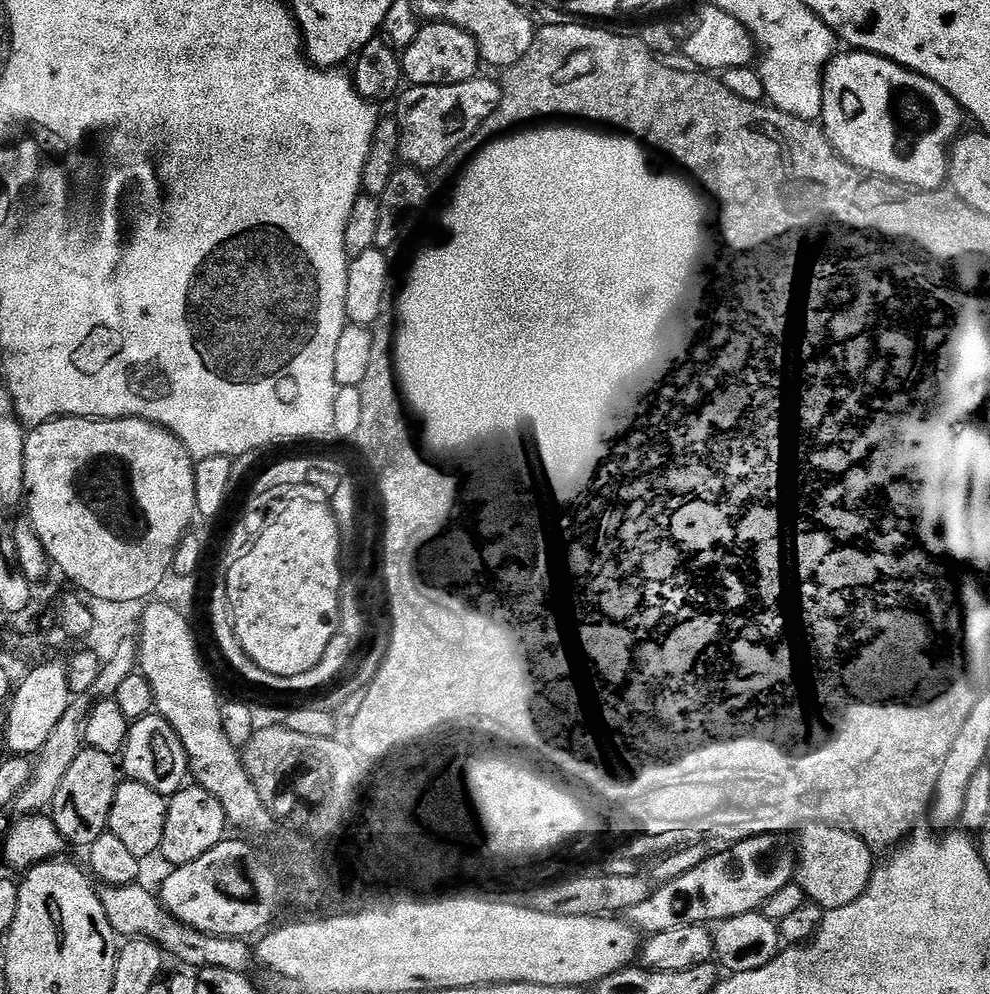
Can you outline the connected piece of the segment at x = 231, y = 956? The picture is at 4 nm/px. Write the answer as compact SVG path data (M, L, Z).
M134 883L121 888L104 886L99 889L100 901L106 910L106 918L110 918L110 926L117 937L153 940L169 957L177 956L182 963L189 964L192 970L225 968L245 974L251 973L254 952L247 939L202 934L186 926L181 920L175 920L153 893L151 896L146 889L140 887L139 883Z

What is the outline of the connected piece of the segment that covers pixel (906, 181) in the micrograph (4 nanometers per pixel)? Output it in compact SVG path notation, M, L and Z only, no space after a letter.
M844 51L833 56L824 70L822 127L836 153L852 167L859 168L861 173L890 180L905 189L918 192L943 189L948 179L950 149L965 127L966 113L960 103L946 94L938 82L930 82L930 78L903 68L893 60L875 56L872 52Z

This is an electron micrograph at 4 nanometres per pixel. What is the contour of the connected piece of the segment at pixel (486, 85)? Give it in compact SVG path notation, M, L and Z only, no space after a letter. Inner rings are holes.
M483 76L468 79L462 83L443 84L442 86L411 85L403 89L396 100L399 126L399 159L407 166L421 172L433 172L445 162L466 140L474 134L497 109L501 101L499 81Z

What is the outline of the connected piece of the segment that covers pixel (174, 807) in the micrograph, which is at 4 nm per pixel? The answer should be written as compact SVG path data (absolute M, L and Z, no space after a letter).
M192 782L179 788L173 796L167 797L168 809L166 810L166 830L162 830L162 842L159 855L164 856L168 866L189 864L202 854L214 850L220 841L225 839L230 825L226 814L222 810L222 802L210 794L210 790L202 790L200 785Z

